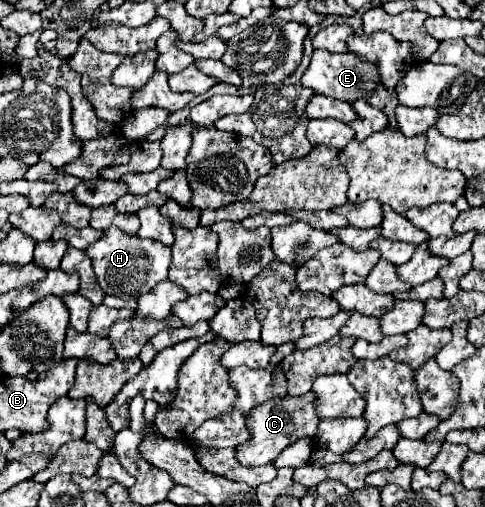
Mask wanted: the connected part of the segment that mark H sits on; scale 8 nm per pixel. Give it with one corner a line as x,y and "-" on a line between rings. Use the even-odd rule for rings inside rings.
118,229
104,231
104,235
86,249
86,255
92,259
94,273
102,291
120,299
138,299
140,295
148,293
148,289
154,289
160,281
168,277
170,247
154,239
124,235

